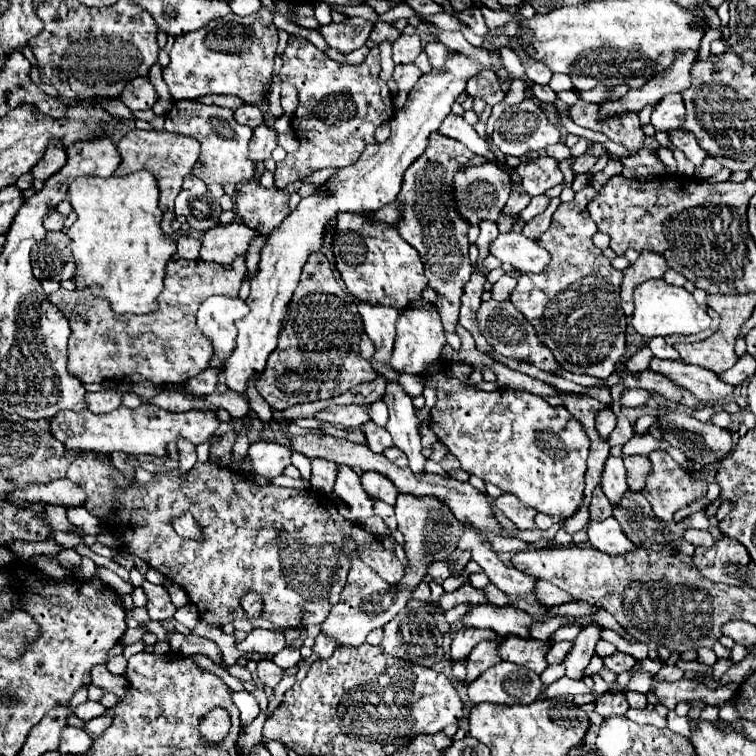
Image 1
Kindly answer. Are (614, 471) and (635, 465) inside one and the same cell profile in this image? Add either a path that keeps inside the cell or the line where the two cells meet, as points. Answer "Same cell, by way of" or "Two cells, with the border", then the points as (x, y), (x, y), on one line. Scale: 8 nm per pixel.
Two cells, with the border (622, 459), (624, 462), (624, 467), (626, 468), (628, 490)

